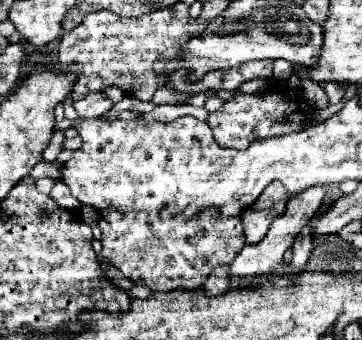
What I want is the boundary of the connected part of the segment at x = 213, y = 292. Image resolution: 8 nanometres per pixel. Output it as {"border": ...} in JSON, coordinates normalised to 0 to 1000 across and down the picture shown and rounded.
{"border":[[[613,776],[613,788],[591,788],[564,835],[564,853],[575,871],[602,871],[635,853],[635,824],[624,824],[624,812],[635,812],[635,782]]]}

